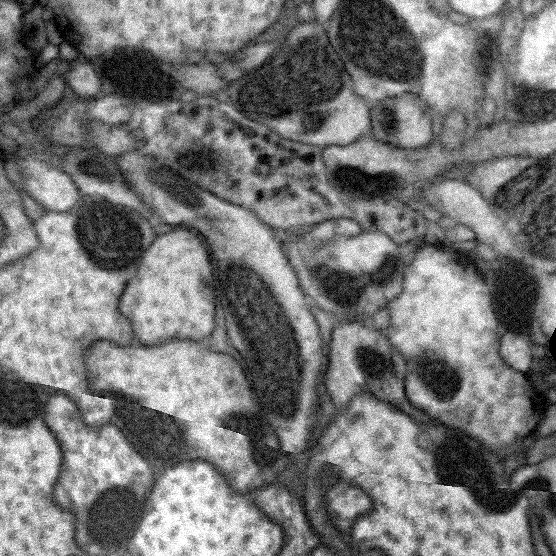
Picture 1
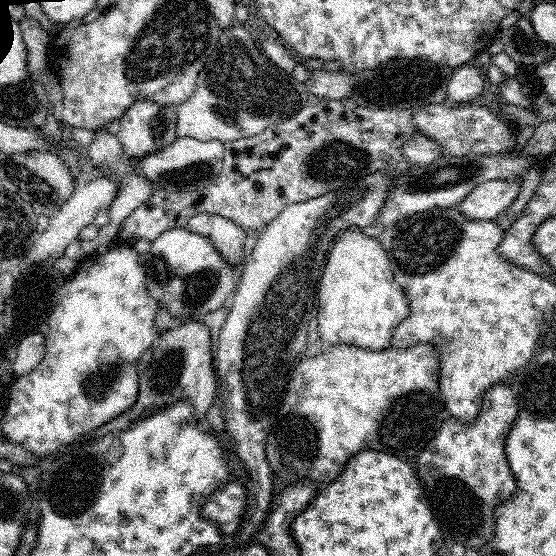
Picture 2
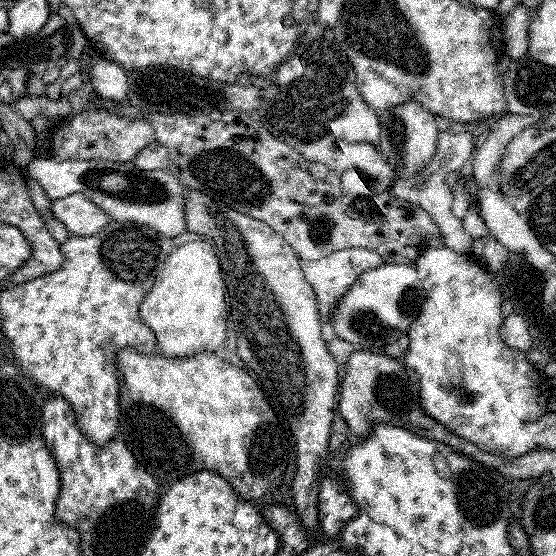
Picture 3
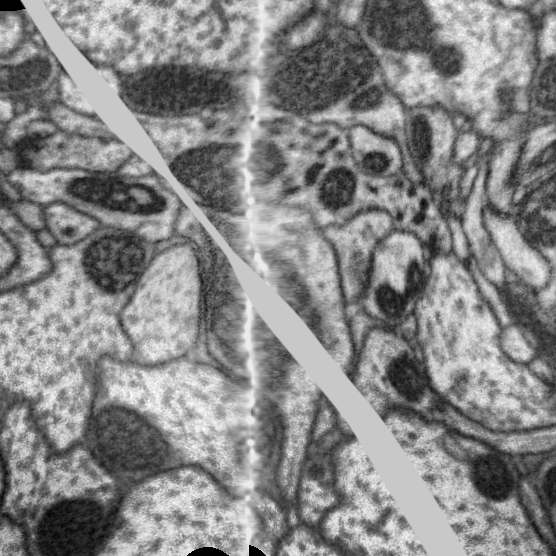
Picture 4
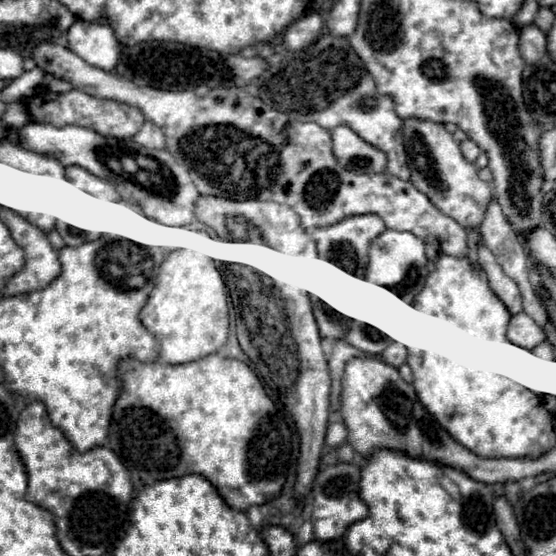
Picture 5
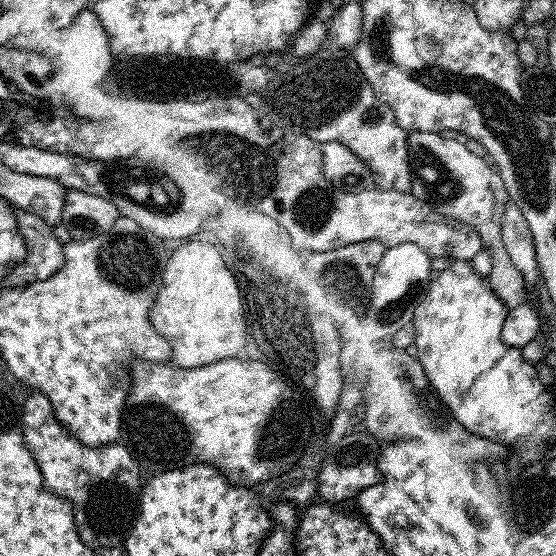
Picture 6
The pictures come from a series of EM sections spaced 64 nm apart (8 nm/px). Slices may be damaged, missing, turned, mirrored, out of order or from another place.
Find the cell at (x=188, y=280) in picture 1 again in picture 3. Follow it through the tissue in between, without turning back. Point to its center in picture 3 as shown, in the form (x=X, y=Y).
(x=187, y=308)

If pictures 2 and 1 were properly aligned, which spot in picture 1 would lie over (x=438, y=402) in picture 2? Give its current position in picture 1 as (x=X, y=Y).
(x=123, y=409)

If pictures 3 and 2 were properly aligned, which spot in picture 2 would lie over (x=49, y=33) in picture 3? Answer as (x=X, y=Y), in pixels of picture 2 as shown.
(x=533, y=36)

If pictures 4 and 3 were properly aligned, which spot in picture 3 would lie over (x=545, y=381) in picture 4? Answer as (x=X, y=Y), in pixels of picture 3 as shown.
(x=535, y=368)

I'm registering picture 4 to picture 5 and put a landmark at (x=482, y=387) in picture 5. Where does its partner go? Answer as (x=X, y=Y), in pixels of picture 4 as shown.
(x=486, y=370)

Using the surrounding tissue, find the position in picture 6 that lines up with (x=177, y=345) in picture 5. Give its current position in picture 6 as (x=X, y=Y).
(x=189, y=347)

